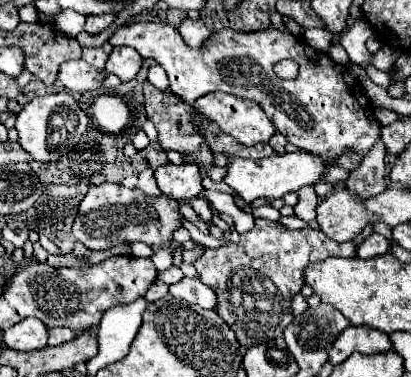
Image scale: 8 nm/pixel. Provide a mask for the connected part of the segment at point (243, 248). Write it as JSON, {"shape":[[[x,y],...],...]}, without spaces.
{"shape":[[[257,219],[257,225],[249,233],[243,233],[237,243],[227,243],[217,249],[205,249],[205,253],[193,265],[199,273],[199,279],[217,293],[217,309],[215,309],[217,315],[227,321],[227,325],[233,329],[233,333],[237,335],[237,341],[243,347],[253,347],[253,345],[281,337],[283,329],[293,321],[291,297],[301,291],[305,283],[303,279],[305,279],[307,265],[327,257],[357,257],[357,251],[355,251],[357,245],[359,245],[359,239],[349,243],[337,243],[319,229],[305,227],[305,229],[293,231],[277,221]]]}

